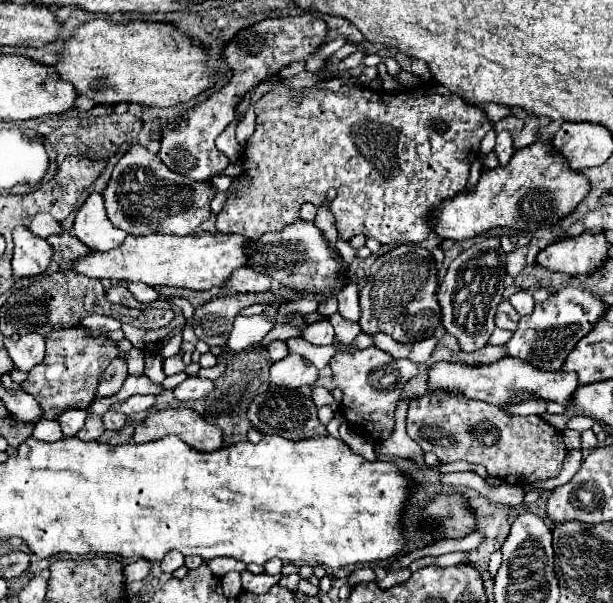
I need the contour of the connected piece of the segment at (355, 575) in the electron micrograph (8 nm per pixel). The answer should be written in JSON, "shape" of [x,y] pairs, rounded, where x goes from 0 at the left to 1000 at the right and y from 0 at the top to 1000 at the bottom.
{"shape":[[[584,942],[577,945],[566,959],[566,965],[573,973],[589,965],[604,965],[612,960],[610,947],[605,942]]]}

